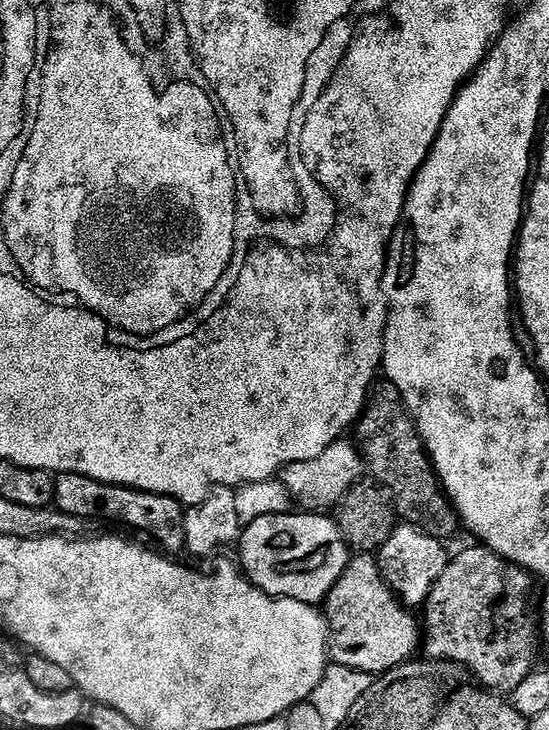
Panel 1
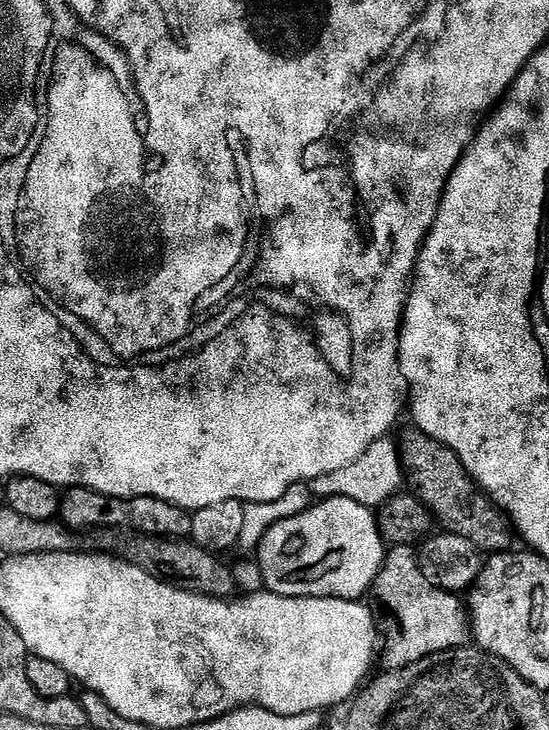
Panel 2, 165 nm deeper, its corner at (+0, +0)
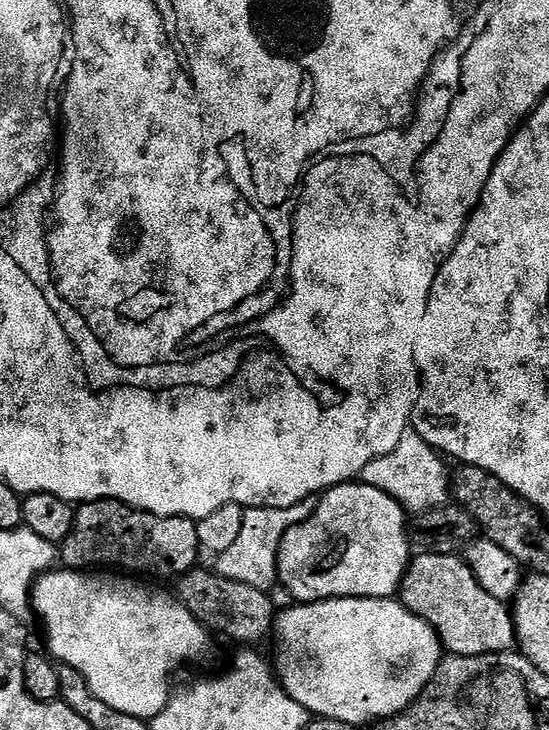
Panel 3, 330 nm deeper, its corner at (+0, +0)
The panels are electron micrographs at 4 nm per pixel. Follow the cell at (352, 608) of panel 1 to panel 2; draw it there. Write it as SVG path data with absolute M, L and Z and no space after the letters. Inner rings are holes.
M397 544L395 546L389 547L387 549L386 555L384 557L384 566L380 569L378 578L372 583L370 589L371 595L374 597L376 595L376 600L381 604L382 607L388 611L388 616L392 621L388 624L388 633L383 633L382 636L382 660L384 656L384 665L385 669L391 670L394 668L405 668L410 666L414 662L418 662L422 658L426 658L430 654L438 654L439 652L449 652L451 648L463 648L469 643L470 640L470 620L466 615L466 604L463 599L455 592L447 592L442 590L438 586L434 586L434 582L430 582L430 578L426 578L426 574L420 568L420 561L418 559L418 552L415 547L409 546L407 544Z

